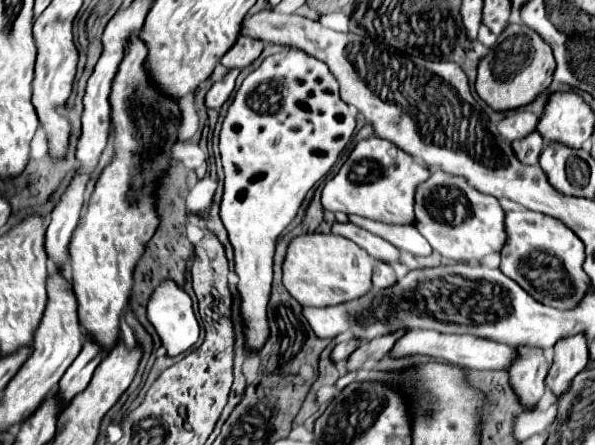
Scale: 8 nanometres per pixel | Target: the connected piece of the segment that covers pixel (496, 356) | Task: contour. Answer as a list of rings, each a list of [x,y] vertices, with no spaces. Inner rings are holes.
[[[412,330],[400,344],[394,348],[394,356],[408,356],[408,354],[424,354],[442,362],[452,362],[464,368],[474,368],[474,370],[508,370],[514,360],[518,358],[518,350],[500,344],[490,338],[478,338],[478,336],[468,336],[468,334],[440,334],[432,330]]]

